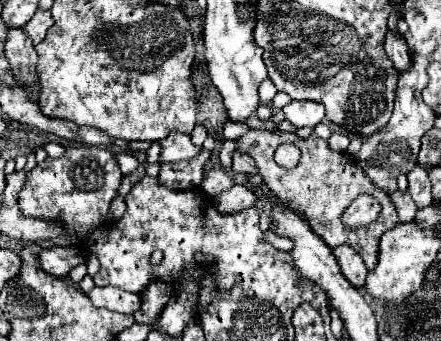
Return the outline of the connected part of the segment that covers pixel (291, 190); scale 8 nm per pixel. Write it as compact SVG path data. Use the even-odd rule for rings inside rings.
M250 129L246 135L236 139L236 149L240 153L246 153L254 159L258 175L262 177L262 181L266 183L266 187L286 205L290 205L292 209L298 209L300 213L304 213L304 217L308 219L310 227L314 229L314 233L318 233L328 247L338 247L338 245L352 245L364 259L368 269L374 269L376 265L376 257L378 257L378 239L384 231L392 229L394 225L400 223L394 205L390 201L390 197L380 191L378 187L374 187L368 177L364 175L364 171L356 165L356 161L348 155L348 153L336 153L328 147L326 139L318 139L314 135L310 135L308 139L298 139L294 133L282 133L282 131L268 131L268 129ZM282 143L294 143L298 145L302 157L298 161L296 167L292 169L284 169L274 161L274 151L278 145ZM362 193L370 193L376 195L380 205L382 205L382 213L380 217L370 223L370 227L360 227L360 229L348 229L340 223L340 215L342 211L352 203L354 197L362 195Z

